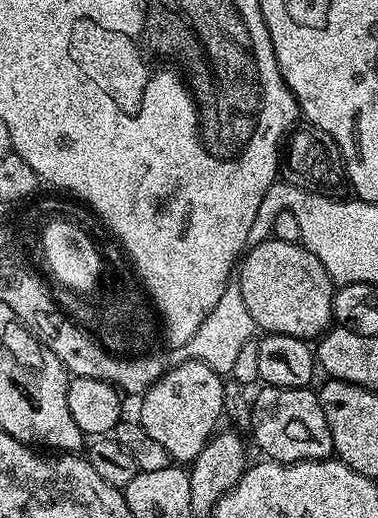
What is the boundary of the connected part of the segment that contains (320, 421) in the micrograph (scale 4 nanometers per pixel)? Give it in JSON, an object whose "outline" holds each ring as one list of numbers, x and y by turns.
{"outline":[[260,388,252,406,252,434,264,453,261,455,274,462,319,462,331,459,334,454,323,405,308,388]]}

